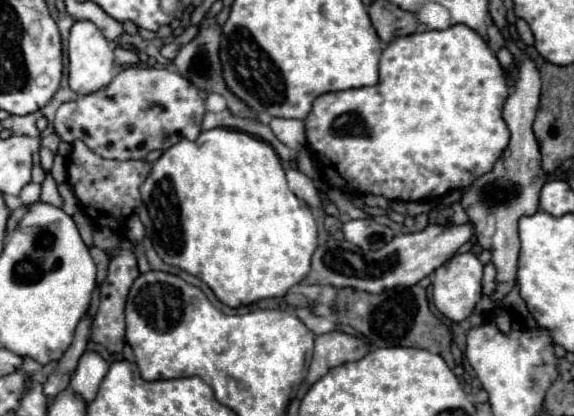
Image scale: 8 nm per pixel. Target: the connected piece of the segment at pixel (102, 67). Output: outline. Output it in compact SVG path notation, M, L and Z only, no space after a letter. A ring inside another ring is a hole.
M75 21L69 35L69 87L79 93L87 95L91 91L99 91L107 87L107 83L113 79L113 47L103 37L99 27L91 21Z

